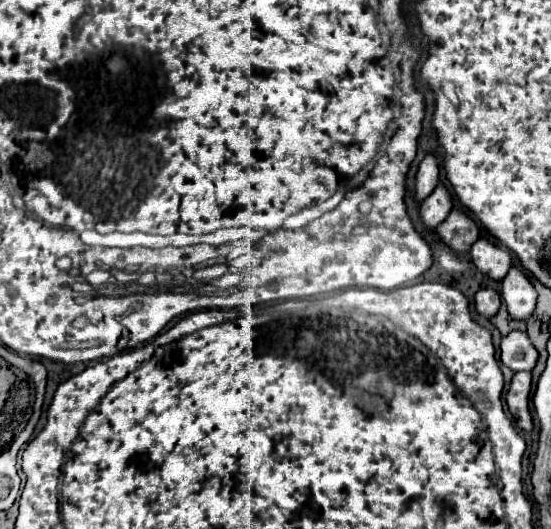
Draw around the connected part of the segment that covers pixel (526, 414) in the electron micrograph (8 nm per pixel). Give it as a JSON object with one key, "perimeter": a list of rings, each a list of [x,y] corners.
{"perimeter":[[[520,371],[520,373],[514,375],[512,385],[508,389],[508,395],[506,395],[508,409],[510,409],[512,417],[516,419],[516,425],[522,431],[532,431],[532,427],[534,427],[530,405],[528,405],[530,389],[532,389],[532,373],[530,371]]]}

